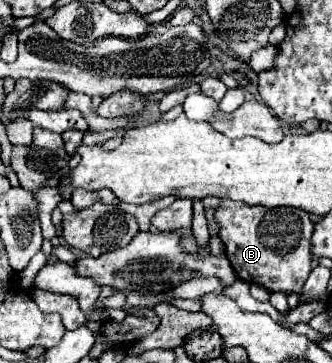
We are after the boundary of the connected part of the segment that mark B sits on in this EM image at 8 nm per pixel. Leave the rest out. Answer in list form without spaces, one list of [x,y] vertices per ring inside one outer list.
[[[222,199],[214,219],[226,257],[238,279],[262,285],[270,293],[282,291],[286,295],[302,295],[302,287],[312,269],[310,237],[314,233],[314,225],[306,211],[290,207],[250,207],[246,203]]]

